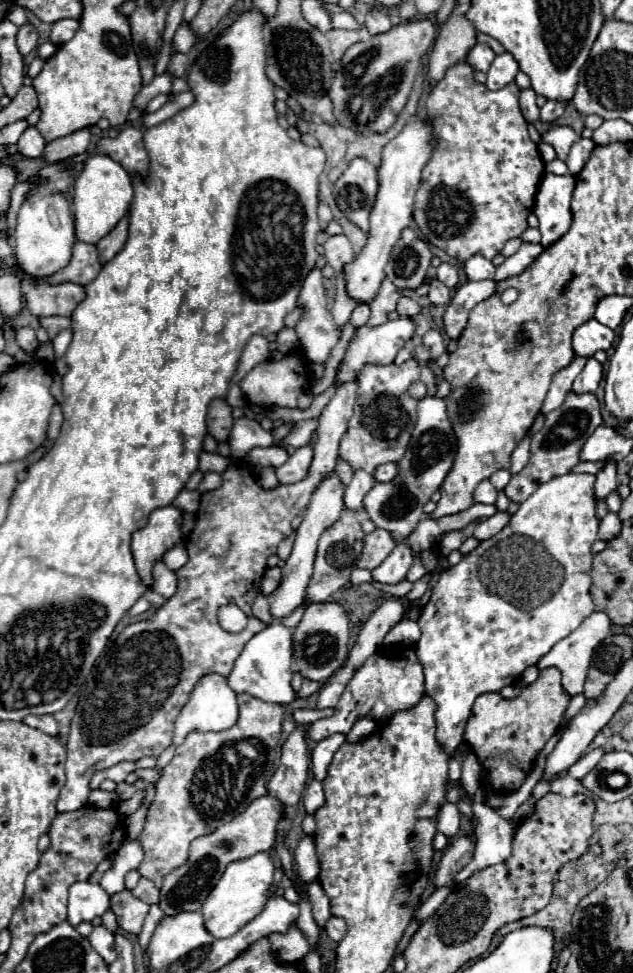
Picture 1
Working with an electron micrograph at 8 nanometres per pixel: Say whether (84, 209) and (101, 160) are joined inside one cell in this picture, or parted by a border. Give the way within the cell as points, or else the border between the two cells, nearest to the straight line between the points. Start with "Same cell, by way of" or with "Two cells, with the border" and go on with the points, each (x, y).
Same cell, by way of (92, 185)

